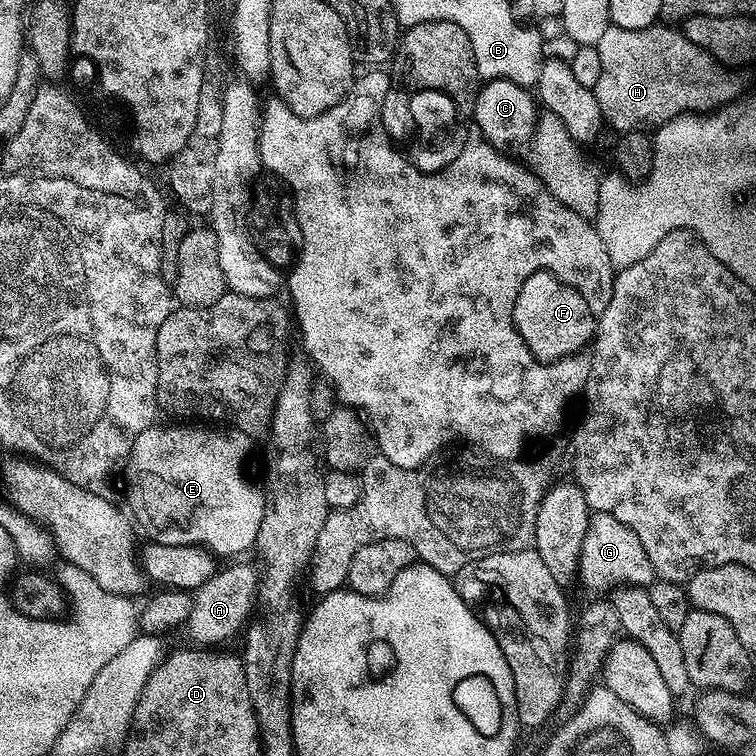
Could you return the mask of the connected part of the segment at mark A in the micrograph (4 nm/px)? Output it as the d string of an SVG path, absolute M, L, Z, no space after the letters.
M240 562L229 563L232 564L229 568L221 567L201 588L195 589L186 631L200 643L197 645L223 645L220 644L223 640L230 639L236 631L239 633L249 623L254 608L258 572L253 565L251 568L248 564L236 563Z

